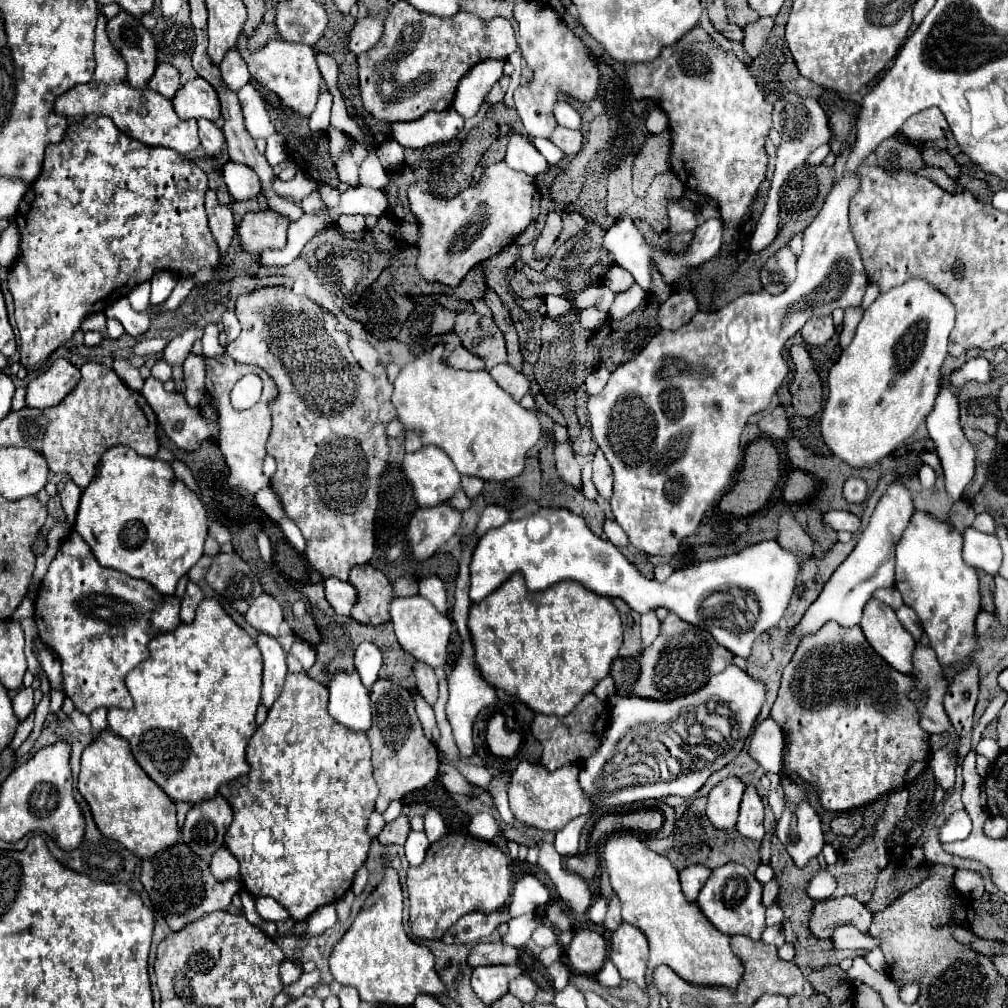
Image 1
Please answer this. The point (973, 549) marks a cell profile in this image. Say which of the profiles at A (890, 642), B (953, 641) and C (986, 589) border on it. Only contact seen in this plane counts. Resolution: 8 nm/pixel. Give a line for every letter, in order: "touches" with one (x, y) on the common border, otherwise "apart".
A: apart
B: touches (963, 556)
C: touches (986, 573)

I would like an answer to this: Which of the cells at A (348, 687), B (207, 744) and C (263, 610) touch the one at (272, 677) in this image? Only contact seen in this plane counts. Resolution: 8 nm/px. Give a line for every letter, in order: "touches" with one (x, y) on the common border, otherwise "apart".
A: apart
B: touches (261, 670)
C: touches (268, 636)

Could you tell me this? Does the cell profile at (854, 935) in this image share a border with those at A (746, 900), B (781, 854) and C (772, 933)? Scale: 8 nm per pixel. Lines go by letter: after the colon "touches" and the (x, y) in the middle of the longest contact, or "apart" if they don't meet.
A: apart
B: touches (842, 949)
C: apart

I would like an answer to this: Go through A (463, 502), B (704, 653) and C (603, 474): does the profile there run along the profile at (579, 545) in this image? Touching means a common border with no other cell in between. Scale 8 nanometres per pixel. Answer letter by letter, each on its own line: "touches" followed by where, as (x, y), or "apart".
A: apart
B: touches (704, 631)
C: apart

